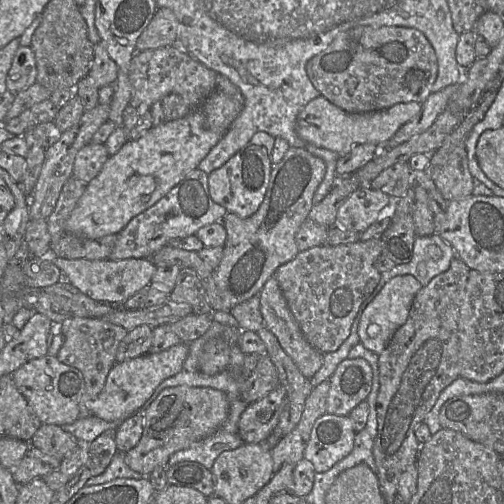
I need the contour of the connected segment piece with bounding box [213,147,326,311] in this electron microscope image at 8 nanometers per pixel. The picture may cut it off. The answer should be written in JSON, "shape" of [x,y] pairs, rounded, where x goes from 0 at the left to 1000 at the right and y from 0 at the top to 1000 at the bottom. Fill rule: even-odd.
{"shape":[[[575,292],[571,296],[571,300],[567,302],[565,310],[562,312],[562,315],[552,325],[548,325],[548,327],[540,325],[540,341],[538,341],[534,369],[528,379],[524,397],[522,397],[520,405],[516,407],[514,415],[500,429],[496,429],[492,433],[476,433],[474,429],[470,429],[464,423],[450,421],[450,425],[446,427],[446,431],[440,437],[440,442],[444,444],[448,458],[450,458],[448,484],[444,488],[442,508],[437,518],[437,524],[423,538],[423,552],[425,552],[427,563],[431,567],[435,587],[442,601],[442,617],[458,617],[458,613],[462,609],[466,609],[470,603],[476,603],[476,601],[496,593],[504,585],[516,581],[516,577],[522,571],[528,558],[544,546],[544,542],[552,534],[552,530],[581,516],[589,508],[593,498],[591,498],[591,492],[587,486],[587,476],[585,476],[587,462],[593,456],[593,452],[597,450],[597,446],[603,442],[603,438],[613,431],[615,419],[619,417],[619,411],[623,409],[621,407],[621,389],[623,389],[631,369],[639,361],[639,357],[645,349],[645,343],[647,343],[647,325],[637,313],[613,304],[611,300],[607,300],[601,294]]]}

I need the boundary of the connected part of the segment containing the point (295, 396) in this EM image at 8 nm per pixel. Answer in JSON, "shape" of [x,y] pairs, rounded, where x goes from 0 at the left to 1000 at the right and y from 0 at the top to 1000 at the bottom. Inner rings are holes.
{"shape":[[[524,649],[508,661],[524,679],[528,702],[550,732],[556,766],[567,774],[565,806],[556,821],[554,841],[542,857],[552,859],[556,875],[591,843],[621,762],[599,744],[536,655]]]}

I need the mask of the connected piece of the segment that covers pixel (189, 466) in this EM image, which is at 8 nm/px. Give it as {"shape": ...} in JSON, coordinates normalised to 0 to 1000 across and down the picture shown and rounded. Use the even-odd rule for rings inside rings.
{"shape":[[[365,915],[329,927],[329,950],[335,962],[385,968],[411,988],[425,982],[421,937],[393,917]]]}

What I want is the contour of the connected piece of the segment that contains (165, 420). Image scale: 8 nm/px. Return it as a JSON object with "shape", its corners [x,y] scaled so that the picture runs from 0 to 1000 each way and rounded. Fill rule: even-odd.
{"shape":[[[353,766],[329,770],[286,815],[286,849],[274,881],[244,901],[248,919],[296,948],[313,925],[331,925],[337,905],[421,863],[446,837],[454,794],[437,774],[413,768]]]}

